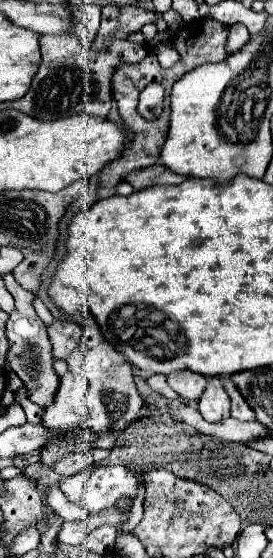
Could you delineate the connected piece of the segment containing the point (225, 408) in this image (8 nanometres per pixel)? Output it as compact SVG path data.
M208 380L208 386L200 398L200 414L206 422L222 422L230 418L230 398L222 388L220 380Z

